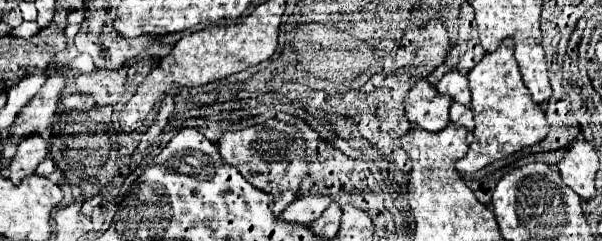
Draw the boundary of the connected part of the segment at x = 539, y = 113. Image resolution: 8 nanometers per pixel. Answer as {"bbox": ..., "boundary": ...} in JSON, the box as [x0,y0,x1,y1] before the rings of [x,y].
{"bbox":[455,38,549,174],"boundary":[[[507,38],[495,52],[485,54],[483,60],[469,72],[475,138],[469,146],[469,152],[455,164],[461,174],[473,174],[499,158],[505,158],[525,146],[533,146],[549,132],[545,110],[531,100],[531,94],[521,80],[521,72],[513,56],[513,46],[513,40]]]}

